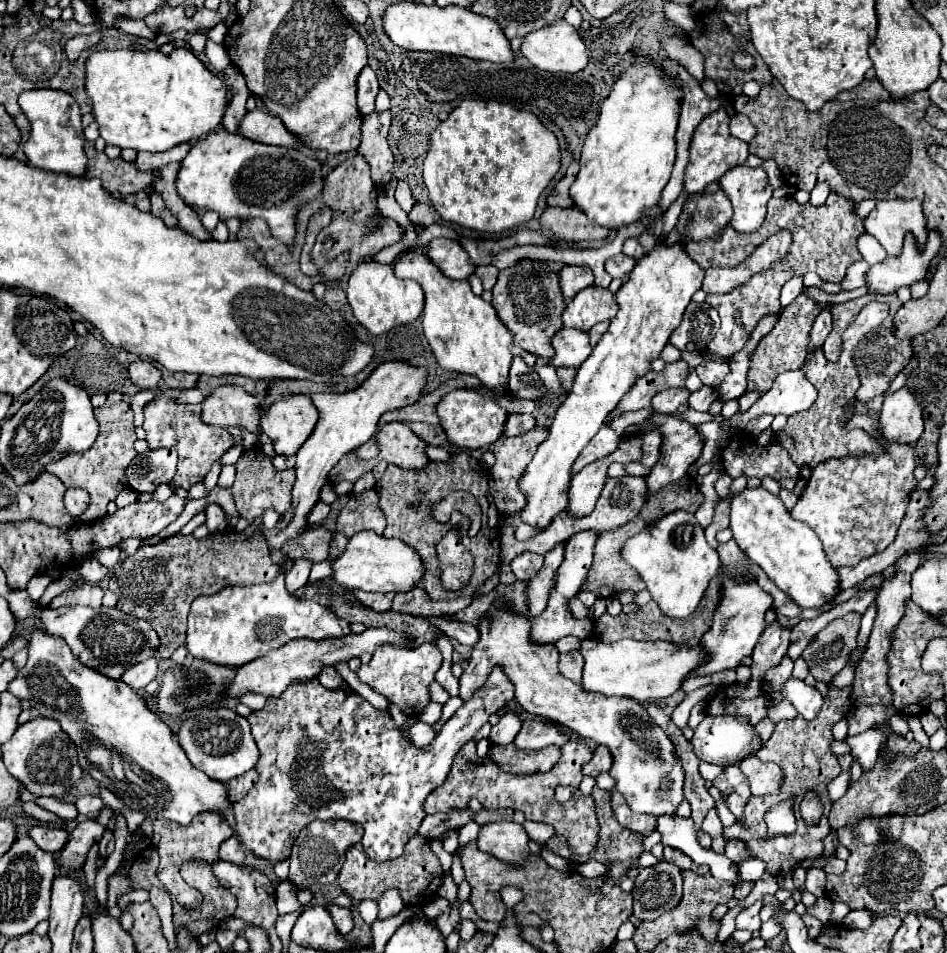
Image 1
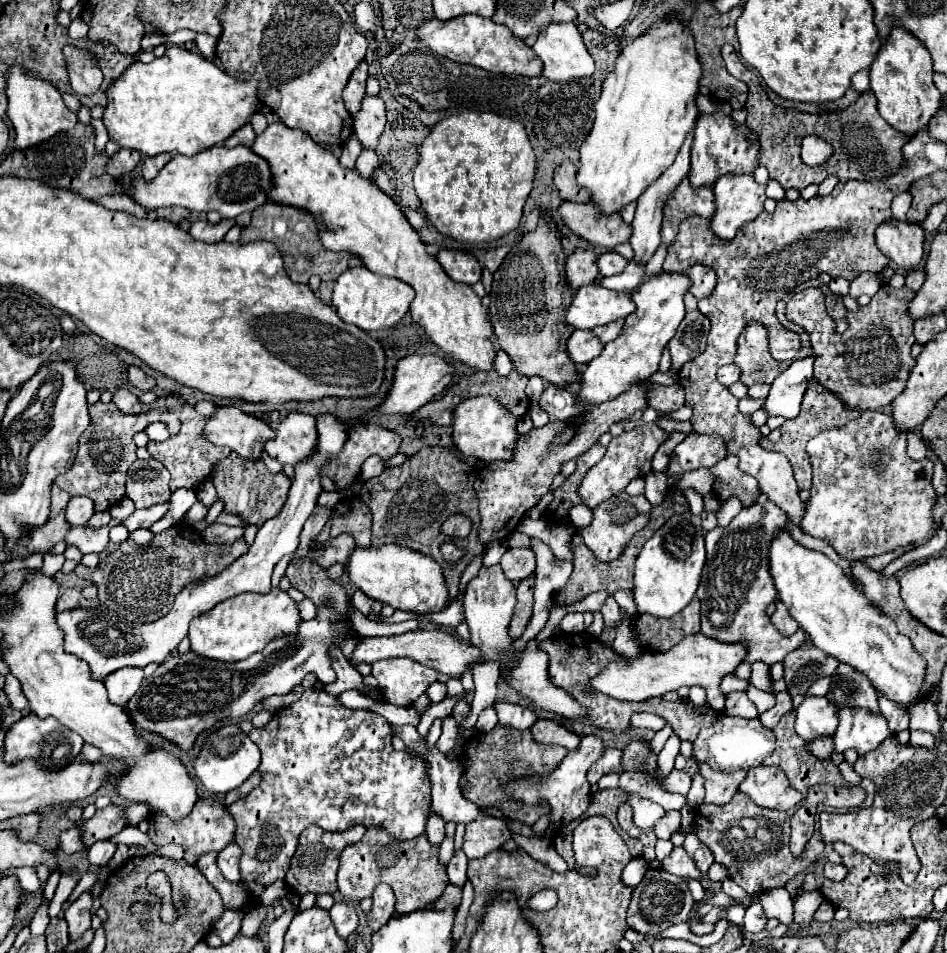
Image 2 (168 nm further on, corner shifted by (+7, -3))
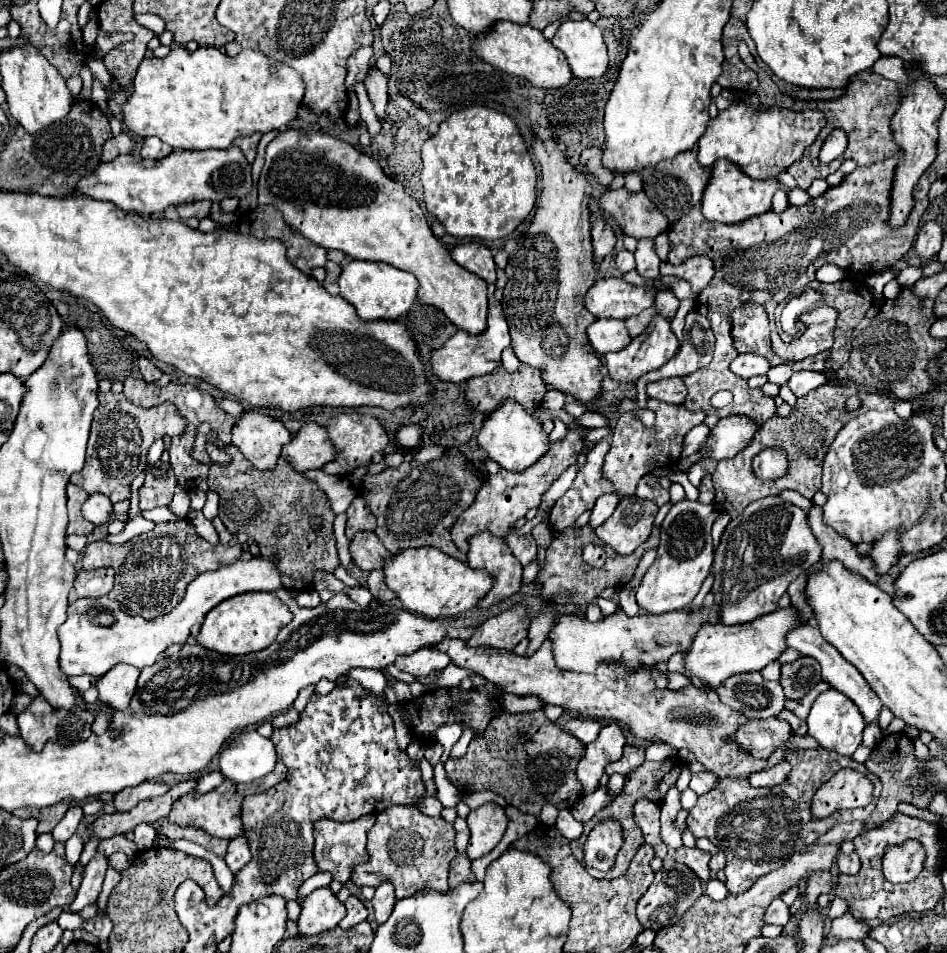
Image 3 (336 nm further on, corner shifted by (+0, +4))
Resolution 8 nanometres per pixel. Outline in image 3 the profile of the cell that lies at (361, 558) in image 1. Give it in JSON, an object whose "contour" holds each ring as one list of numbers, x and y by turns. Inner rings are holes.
{"contour":[[405,548,383,560,383,576,389,590,397,594,403,608,425,618,451,618,461,616,473,608,479,598,491,588,493,580,483,570,473,570,467,564,431,548]]}

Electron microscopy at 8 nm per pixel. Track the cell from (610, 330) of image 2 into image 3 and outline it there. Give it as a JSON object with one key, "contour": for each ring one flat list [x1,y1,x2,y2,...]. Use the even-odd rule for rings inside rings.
{"contour":[[649,308,649,310,643,310,641,314,637,314,637,316,631,316,631,318,627,318,625,320,625,324,627,324,627,330,629,330,629,334,631,336,639,336,639,332,643,332,645,328,647,328,647,324,651,322,651,318,655,316,655,308]]}

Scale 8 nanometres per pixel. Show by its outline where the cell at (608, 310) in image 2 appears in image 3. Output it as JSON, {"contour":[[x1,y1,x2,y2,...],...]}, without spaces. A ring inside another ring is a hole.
{"contour":[[601,278,589,288,585,296,585,308,595,318,625,320,645,308,651,308,655,300,655,288,633,286,623,278]]}

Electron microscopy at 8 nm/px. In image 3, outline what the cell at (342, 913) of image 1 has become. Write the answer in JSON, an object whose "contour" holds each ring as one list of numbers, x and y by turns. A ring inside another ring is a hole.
{"contour":[[349,896,347,902,345,902,345,908,347,908,347,916,339,922,339,926,341,926,343,930,353,928,353,926,357,926,359,922,367,920,367,908,361,904,361,900,359,900,357,896]]}

